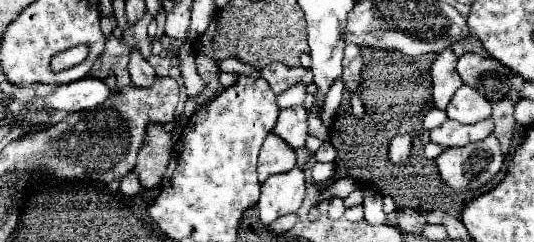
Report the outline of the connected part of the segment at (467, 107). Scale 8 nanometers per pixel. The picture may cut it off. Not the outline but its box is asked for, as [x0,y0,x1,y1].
[447,86,491,124]

